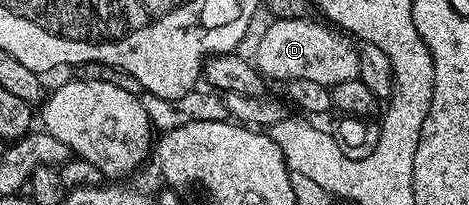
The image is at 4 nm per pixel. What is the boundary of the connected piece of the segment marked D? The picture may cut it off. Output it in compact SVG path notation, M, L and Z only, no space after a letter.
M310 17L275 18L273 22L258 39L258 59L256 58L256 66L267 80L303 79L316 81L322 87L332 89L340 81L359 78L362 56L355 40L349 34L330 25L325 27L322 23L313 23Z

